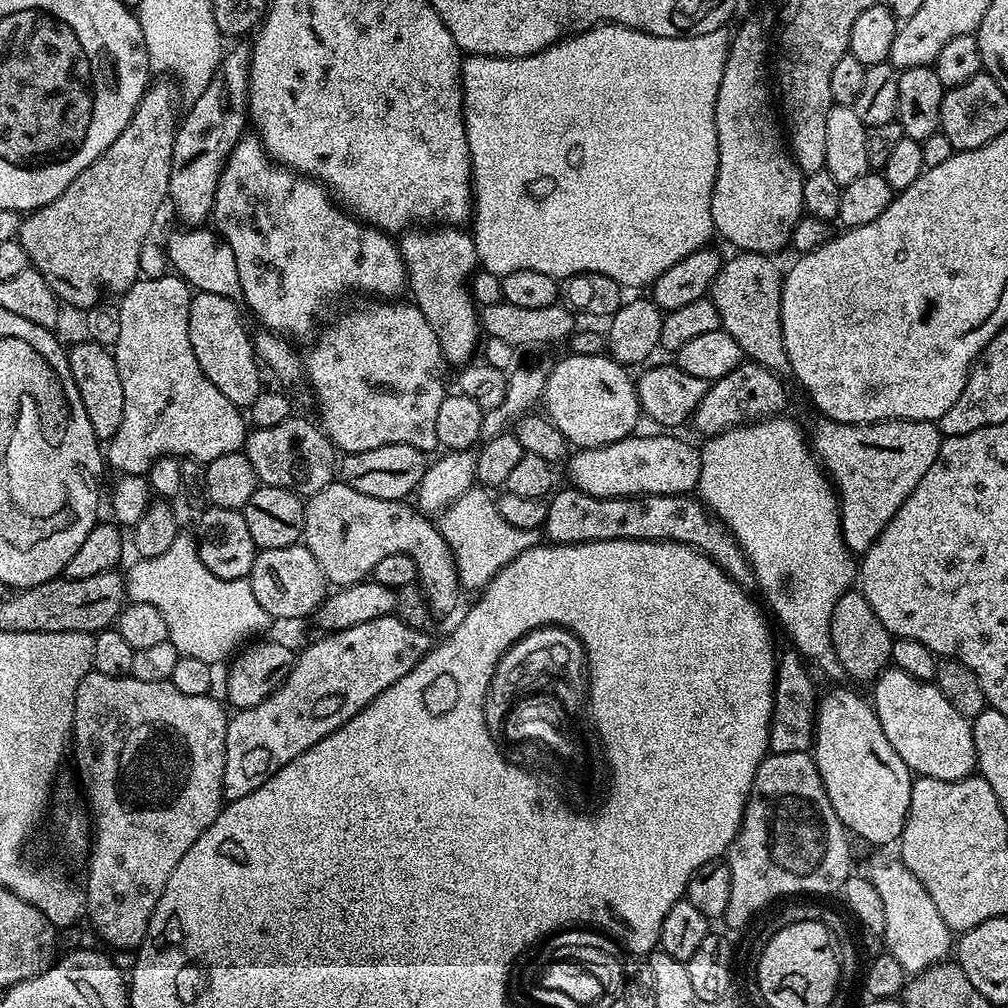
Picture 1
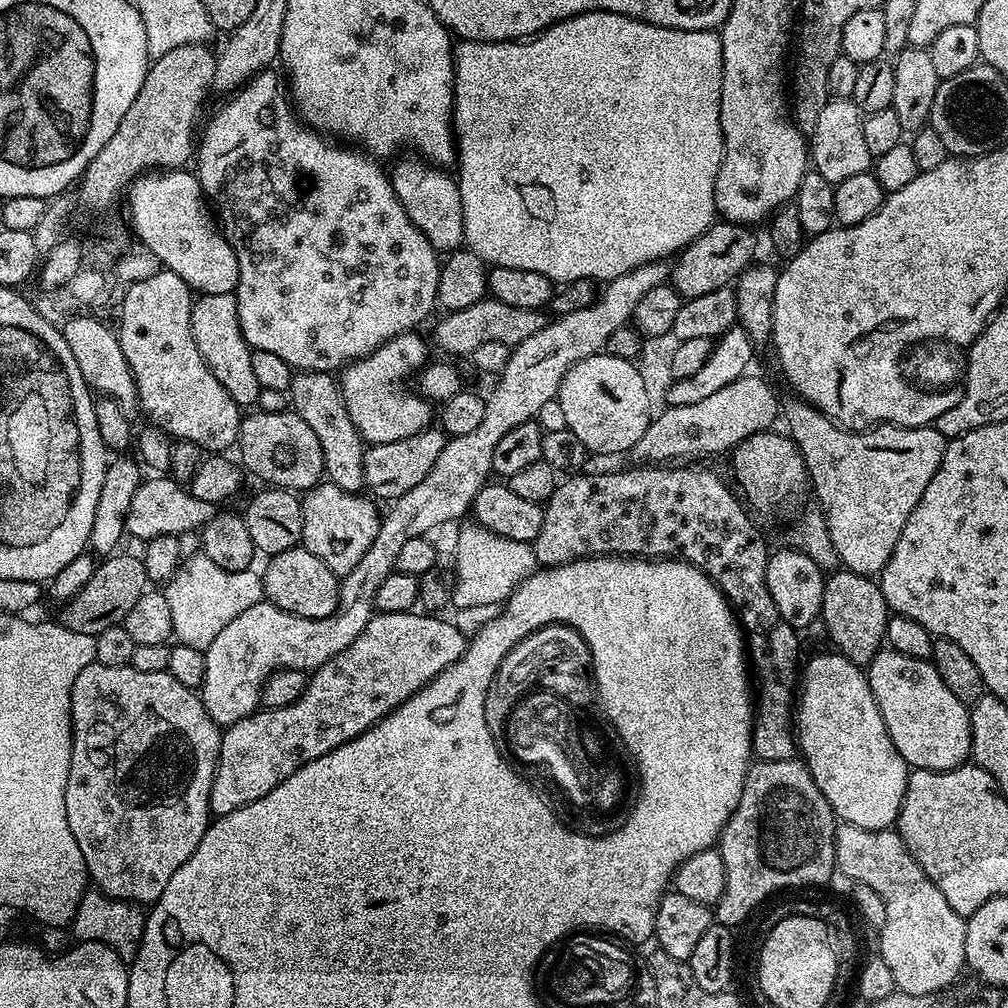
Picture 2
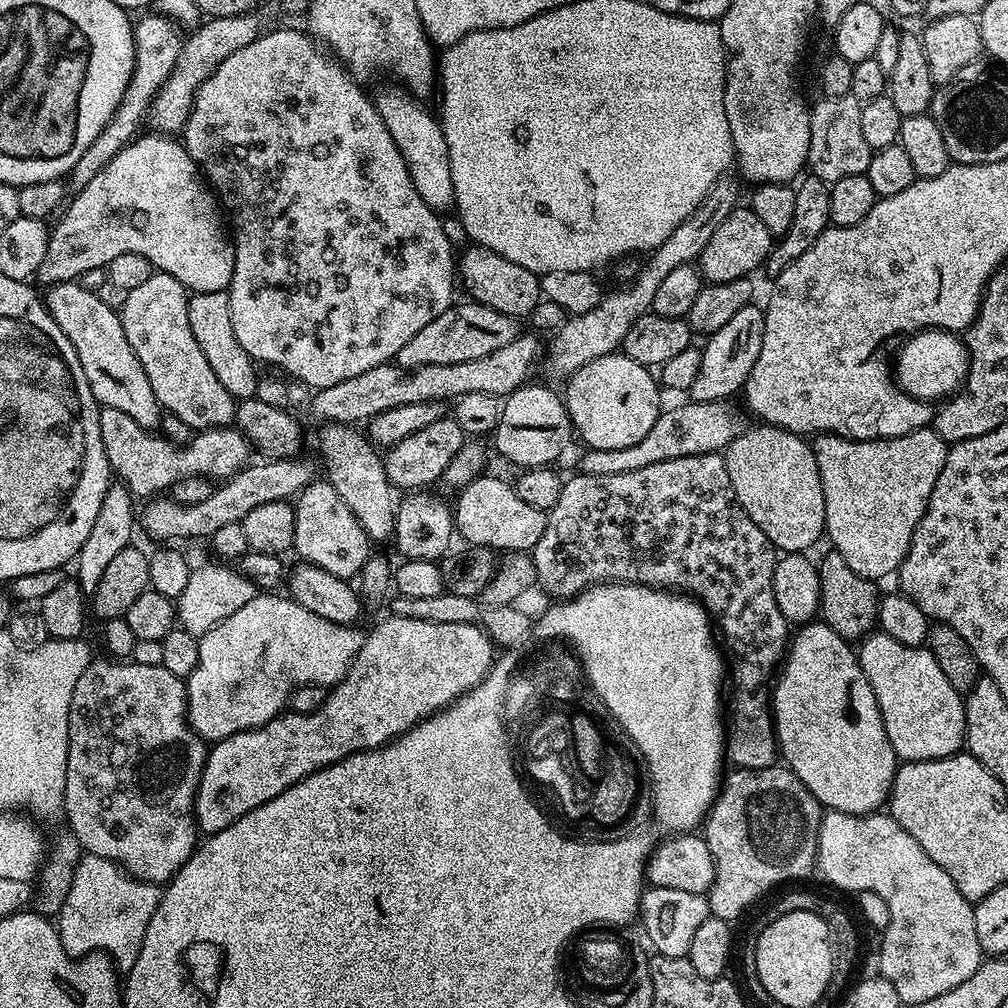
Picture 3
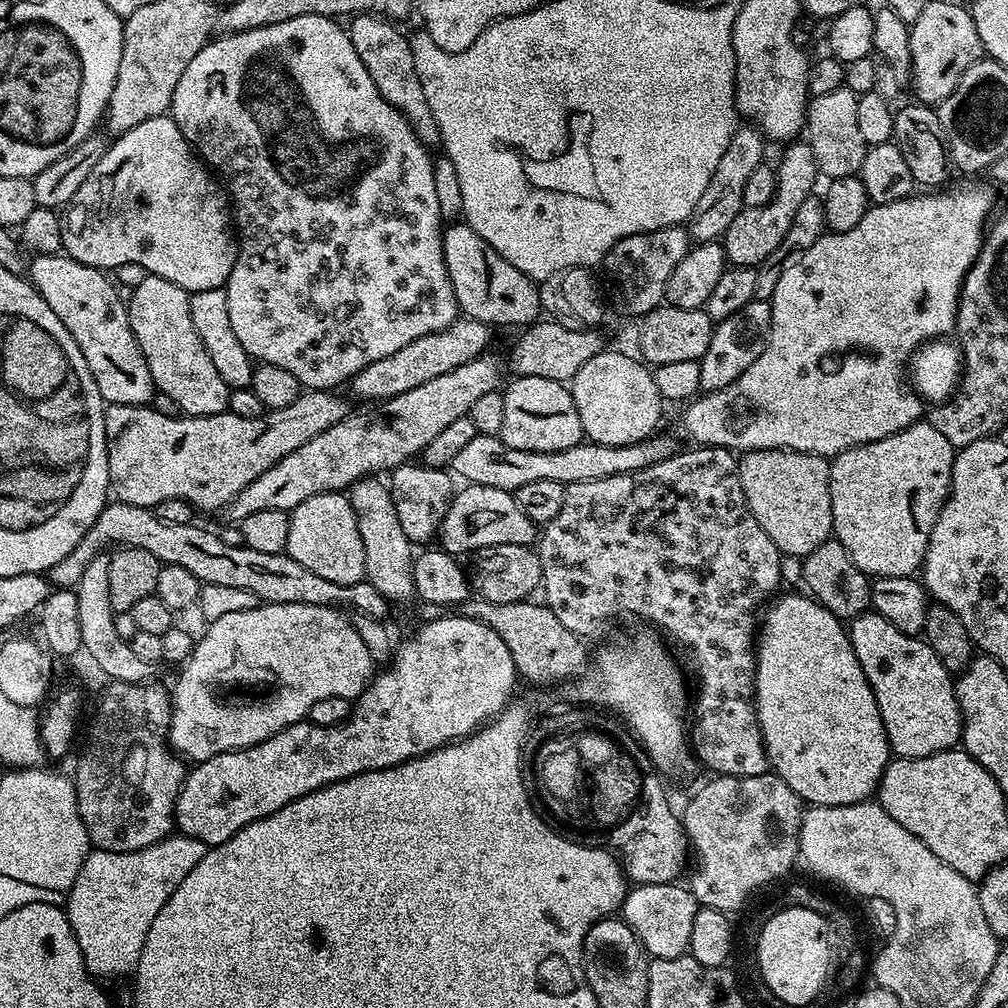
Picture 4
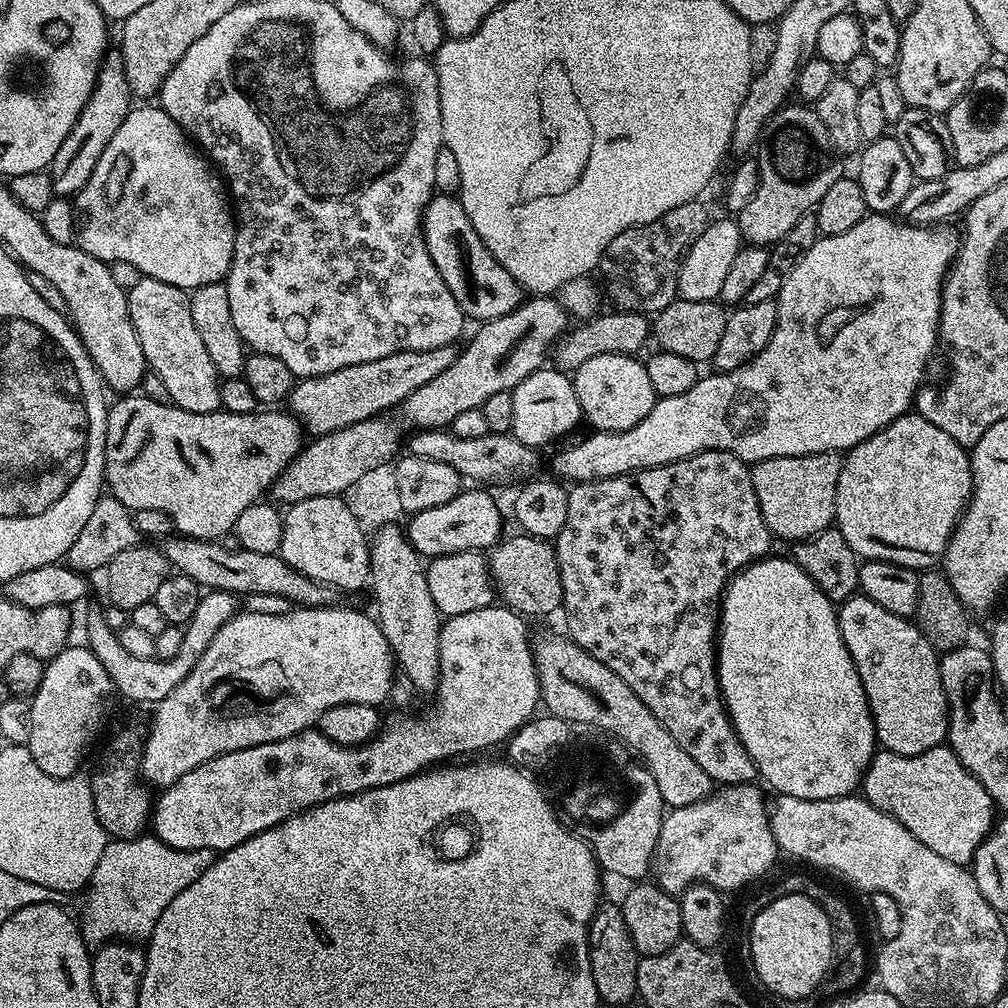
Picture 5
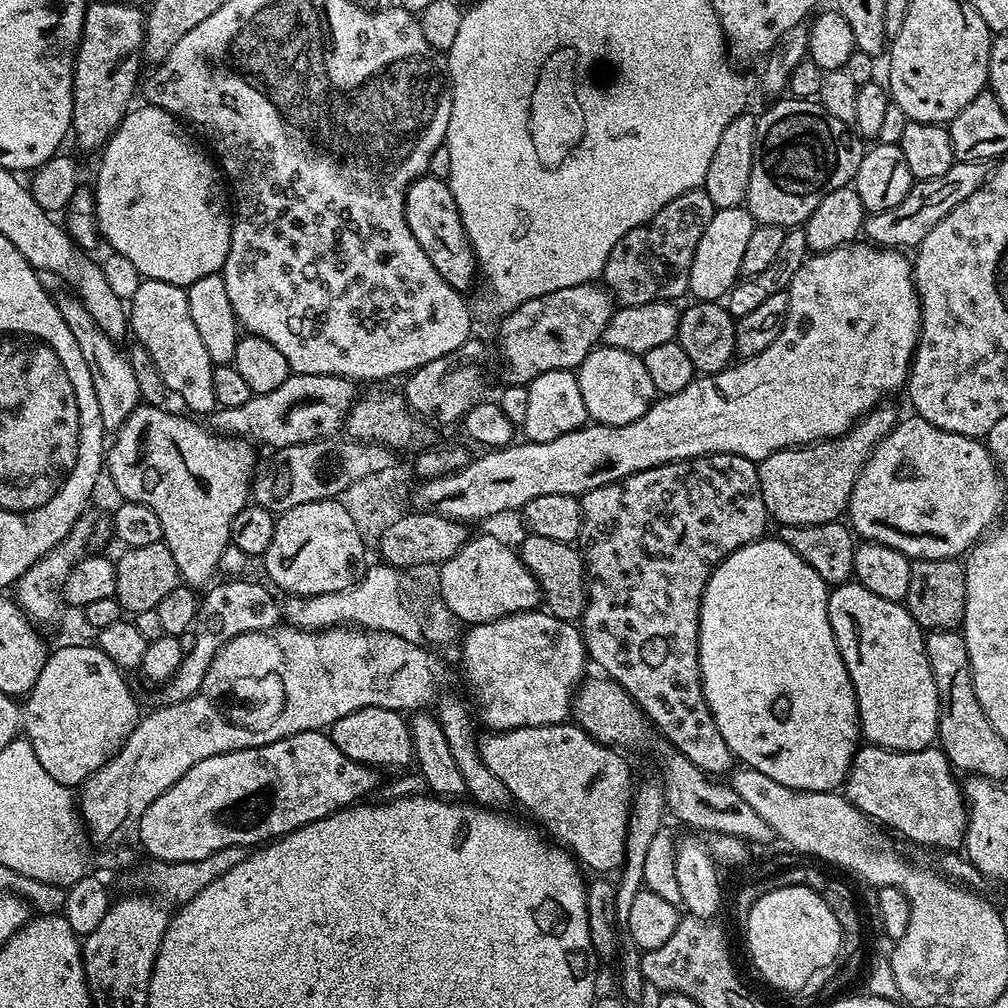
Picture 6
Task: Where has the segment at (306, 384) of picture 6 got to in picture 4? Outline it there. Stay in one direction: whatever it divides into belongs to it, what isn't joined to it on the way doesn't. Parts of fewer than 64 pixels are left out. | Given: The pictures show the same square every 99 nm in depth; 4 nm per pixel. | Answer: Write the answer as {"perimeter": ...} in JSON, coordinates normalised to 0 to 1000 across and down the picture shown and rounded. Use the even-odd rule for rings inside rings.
{"perimeter":[[[454,315],[438,329],[411,335],[407,343],[399,343],[399,347],[394,347],[383,355],[375,355],[375,359],[367,359],[367,363],[355,367],[355,371],[349,373],[347,386],[359,396],[369,397],[365,399],[385,397],[403,387],[411,387],[411,383],[419,383],[427,379],[427,375],[446,371],[446,367],[454,367],[454,363],[462,363],[462,359],[481,352],[485,348],[484,340],[488,337],[488,329],[490,325],[487,321]]]}

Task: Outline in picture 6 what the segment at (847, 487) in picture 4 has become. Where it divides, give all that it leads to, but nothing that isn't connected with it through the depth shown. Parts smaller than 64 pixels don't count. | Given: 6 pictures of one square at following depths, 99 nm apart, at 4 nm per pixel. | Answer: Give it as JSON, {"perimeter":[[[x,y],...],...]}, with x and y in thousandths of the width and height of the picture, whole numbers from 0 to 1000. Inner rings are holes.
{"perimeter":[[[901,411],[882,433],[873,436],[857,459],[843,490],[839,516],[854,537],[883,542],[904,557],[947,556],[955,553],[985,523],[984,515],[996,500],[995,479],[988,456],[975,436],[931,427],[931,423],[915,414]]]}

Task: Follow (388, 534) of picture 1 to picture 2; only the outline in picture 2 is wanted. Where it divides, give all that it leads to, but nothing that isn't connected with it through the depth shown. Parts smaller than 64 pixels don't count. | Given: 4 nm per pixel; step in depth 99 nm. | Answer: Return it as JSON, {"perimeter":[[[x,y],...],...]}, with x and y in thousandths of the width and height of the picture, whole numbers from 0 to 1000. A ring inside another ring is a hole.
{"perimeter":[[[318,478],[313,483],[307,484],[301,493],[301,543],[306,544],[308,550],[314,551],[333,572],[343,572],[347,565],[351,565],[351,562],[355,562],[375,530],[379,508],[368,498],[370,499],[364,491],[344,488],[328,478]]]}

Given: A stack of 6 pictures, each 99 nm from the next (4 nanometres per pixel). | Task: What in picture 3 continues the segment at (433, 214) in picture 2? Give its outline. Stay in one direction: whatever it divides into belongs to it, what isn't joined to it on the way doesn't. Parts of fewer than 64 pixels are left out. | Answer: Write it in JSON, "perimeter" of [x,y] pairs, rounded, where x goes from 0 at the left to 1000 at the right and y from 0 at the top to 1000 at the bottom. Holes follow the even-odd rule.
{"perimeter":[[[388,82],[383,84],[377,92],[372,92],[371,102],[377,111],[377,116],[383,121],[383,125],[387,129],[387,137],[391,137],[391,141],[407,169],[407,177],[411,181],[411,188],[415,188],[415,192],[419,192],[419,200],[423,200],[423,204],[434,208],[439,208],[439,206],[447,207],[450,202],[450,181],[446,177],[446,157],[444,156],[440,130],[437,127],[437,120],[430,112],[428,115],[417,104],[420,102],[410,95],[408,91],[402,89],[396,82]]]}

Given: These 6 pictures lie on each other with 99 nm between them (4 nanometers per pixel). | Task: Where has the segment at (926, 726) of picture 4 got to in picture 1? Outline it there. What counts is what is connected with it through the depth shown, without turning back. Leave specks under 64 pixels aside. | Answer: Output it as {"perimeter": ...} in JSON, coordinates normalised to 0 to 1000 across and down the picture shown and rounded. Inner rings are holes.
{"perimeter":[[[882,661],[869,672],[867,682],[863,697],[875,716],[875,728],[902,766],[910,771],[956,774],[969,765],[963,717],[938,696],[938,688],[928,678],[903,673],[903,669]]]}

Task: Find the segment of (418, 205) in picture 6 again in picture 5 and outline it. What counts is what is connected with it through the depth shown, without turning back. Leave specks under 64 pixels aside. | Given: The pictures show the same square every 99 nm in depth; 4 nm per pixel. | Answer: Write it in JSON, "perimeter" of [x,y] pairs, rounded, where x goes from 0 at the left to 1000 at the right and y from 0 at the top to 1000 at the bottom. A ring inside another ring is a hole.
{"perimeter":[[[430,193],[421,205],[421,239],[431,264],[435,264],[435,272],[438,272],[438,280],[446,284],[450,300],[454,300],[465,318],[498,315],[520,301],[520,285],[490,256],[482,240],[474,236],[474,228],[470,228],[458,200],[451,193]]]}

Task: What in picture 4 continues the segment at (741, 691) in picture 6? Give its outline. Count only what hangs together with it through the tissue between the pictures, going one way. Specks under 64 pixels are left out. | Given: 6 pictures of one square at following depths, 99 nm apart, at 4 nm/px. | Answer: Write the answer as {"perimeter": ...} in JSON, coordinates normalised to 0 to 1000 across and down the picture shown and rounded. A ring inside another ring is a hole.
{"perimeter":[[[771,590],[769,594],[761,600],[756,611],[756,618],[752,623],[752,638],[750,640],[750,707],[754,717],[754,727],[758,733],[758,743],[762,749],[762,756],[765,765],[792,788],[795,795],[809,800],[839,800],[840,798],[856,798],[862,793],[861,790],[870,785],[873,781],[873,773],[877,767],[877,762],[883,753],[883,743],[879,724],[875,720],[875,708],[871,704],[871,696],[867,692],[867,685],[851,657],[851,649],[847,649],[845,635],[841,632],[841,623],[819,601],[815,601],[813,595],[805,590],[799,591],[777,591]]]}

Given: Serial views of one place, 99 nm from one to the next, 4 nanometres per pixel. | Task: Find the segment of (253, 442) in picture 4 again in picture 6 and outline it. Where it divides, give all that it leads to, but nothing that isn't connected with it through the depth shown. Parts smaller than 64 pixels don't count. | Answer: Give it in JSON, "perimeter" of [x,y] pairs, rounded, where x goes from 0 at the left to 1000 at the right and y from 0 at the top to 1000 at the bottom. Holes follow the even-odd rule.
{"perimeter":[[[141,399],[131,408],[129,415],[125,415],[125,419],[110,434],[109,443],[105,448],[105,472],[111,475],[111,480],[115,483],[115,488],[119,491],[118,495],[120,497],[128,496],[129,498],[137,498],[141,502],[149,502],[149,506],[153,506],[153,510],[157,510],[157,518],[161,518],[161,530],[163,531],[161,538],[167,543],[169,550],[173,550],[173,558],[177,558],[180,576],[188,583],[198,585],[211,578],[218,562],[220,546],[224,546],[224,542],[230,535],[232,513],[236,511],[236,506],[240,506],[248,499],[248,481],[256,463],[253,448],[255,445],[241,435],[227,435],[221,431],[215,431],[209,424],[203,423],[201,425],[200,422],[193,421],[190,417],[186,417],[186,415],[190,416],[186,412],[183,412],[184,414],[174,413],[173,410],[166,409],[167,407],[163,403]]]}

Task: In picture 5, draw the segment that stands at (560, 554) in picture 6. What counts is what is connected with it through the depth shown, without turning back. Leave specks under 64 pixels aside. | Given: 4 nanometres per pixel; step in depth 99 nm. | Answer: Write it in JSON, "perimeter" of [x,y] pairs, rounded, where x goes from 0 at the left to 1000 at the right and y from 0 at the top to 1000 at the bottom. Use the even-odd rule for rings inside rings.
{"perimeter":[[[511,531],[505,536],[497,535],[486,548],[484,566],[488,569],[488,577],[495,594],[497,591],[500,594],[497,596],[503,602],[521,613],[544,611],[547,607],[555,608],[560,598],[560,590],[551,543],[535,532]]]}

